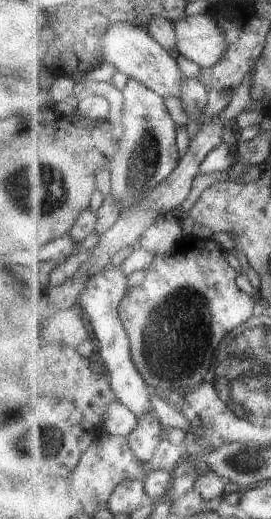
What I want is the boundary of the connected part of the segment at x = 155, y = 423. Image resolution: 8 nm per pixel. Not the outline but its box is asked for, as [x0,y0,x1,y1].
[129,410,164,461]

